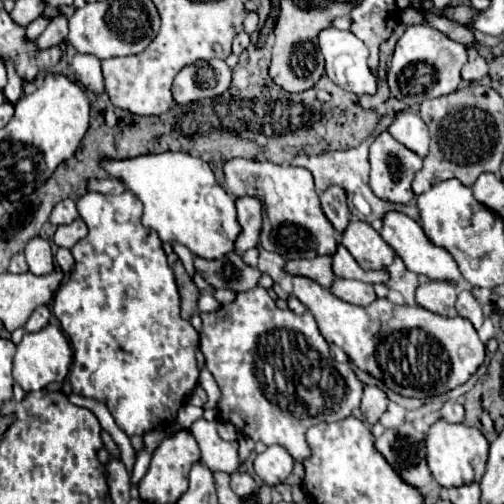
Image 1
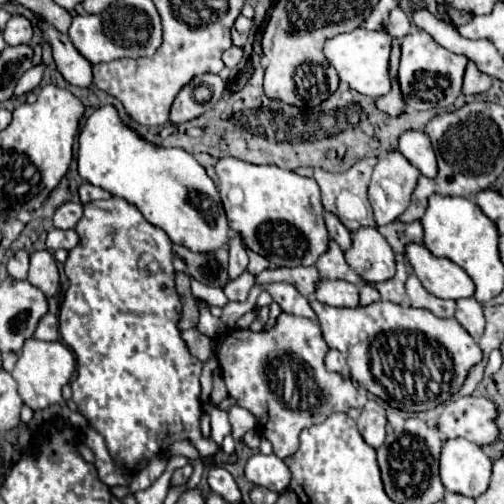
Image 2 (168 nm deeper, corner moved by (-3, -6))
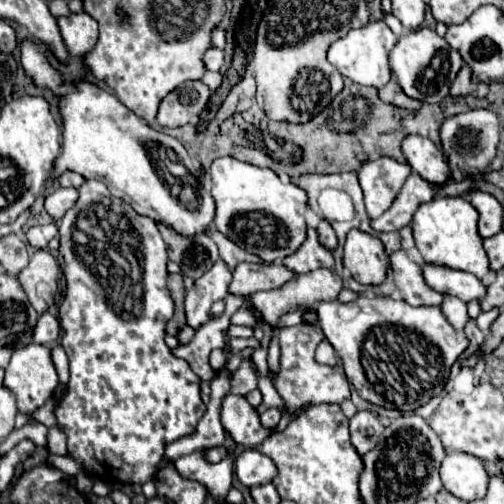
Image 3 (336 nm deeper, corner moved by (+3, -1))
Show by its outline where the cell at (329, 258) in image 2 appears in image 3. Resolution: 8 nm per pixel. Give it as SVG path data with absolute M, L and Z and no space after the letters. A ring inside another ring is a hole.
M307 228L305 242L291 256L285 256L281 264L295 274L303 274L309 270L317 270L321 266L333 268L333 254L317 242L315 228Z

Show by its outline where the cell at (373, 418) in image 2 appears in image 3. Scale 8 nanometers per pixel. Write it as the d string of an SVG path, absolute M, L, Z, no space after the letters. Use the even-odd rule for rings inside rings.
M359 410L349 420L349 430L351 430L353 448L363 456L369 450L373 450L373 446L377 446L377 440L383 434L383 424L371 412Z

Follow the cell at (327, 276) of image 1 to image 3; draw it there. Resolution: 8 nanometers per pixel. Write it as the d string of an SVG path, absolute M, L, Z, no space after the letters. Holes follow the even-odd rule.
M237 264L233 270L233 280L229 284L229 294L247 298L253 292L259 290L273 290L281 288L289 278L295 274L291 270L285 270L281 264Z

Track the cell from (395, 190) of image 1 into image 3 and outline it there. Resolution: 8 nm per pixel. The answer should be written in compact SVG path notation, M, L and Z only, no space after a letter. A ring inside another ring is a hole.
M379 158L361 166L357 176L369 218L379 218L393 204L409 174L411 168L407 164L399 164L391 158Z

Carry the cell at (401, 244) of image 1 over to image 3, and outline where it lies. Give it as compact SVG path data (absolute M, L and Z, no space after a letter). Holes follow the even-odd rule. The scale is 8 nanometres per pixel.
M425 264L423 276L425 276L425 282L433 290L437 290L441 294L457 296L463 302L483 300L485 292L487 292L487 286L477 276L473 276L469 272L461 272L461 270L449 270L447 266Z

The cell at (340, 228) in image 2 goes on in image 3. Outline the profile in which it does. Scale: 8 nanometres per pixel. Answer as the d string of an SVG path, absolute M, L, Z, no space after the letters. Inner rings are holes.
M321 220L319 226L317 226L317 234L319 234L319 242L321 242L327 250L333 252L333 250L337 248L337 236L335 236L335 232L333 232L333 228L331 228L329 222Z

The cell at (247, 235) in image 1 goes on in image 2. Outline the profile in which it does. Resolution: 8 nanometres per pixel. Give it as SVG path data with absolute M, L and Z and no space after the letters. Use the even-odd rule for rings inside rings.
M235 235L235 239L231 241L229 247L229 279L239 277L249 265L249 257L247 257L247 247L241 235Z

